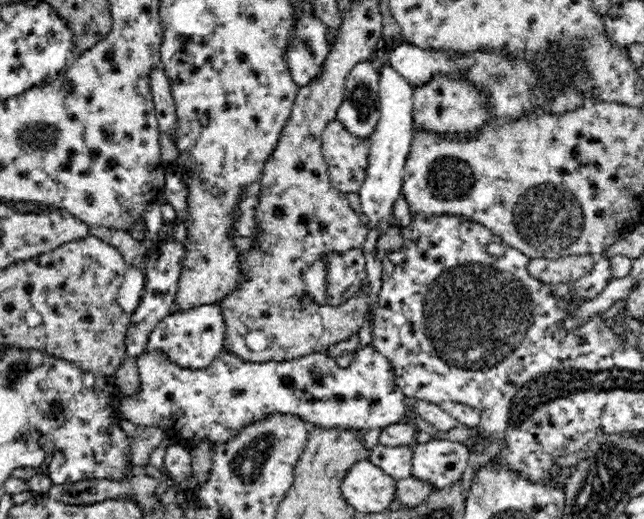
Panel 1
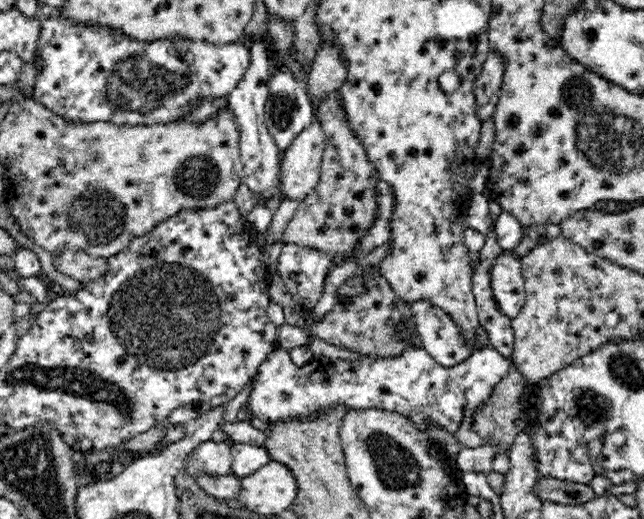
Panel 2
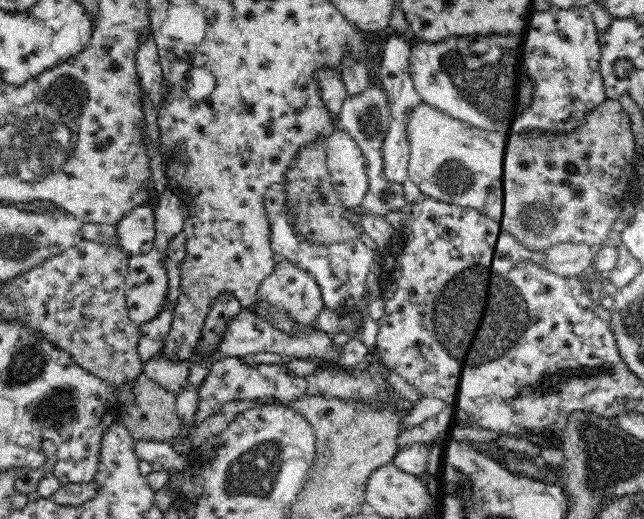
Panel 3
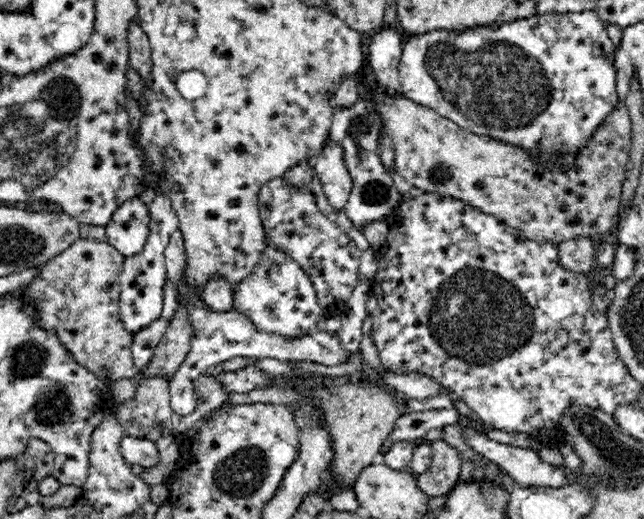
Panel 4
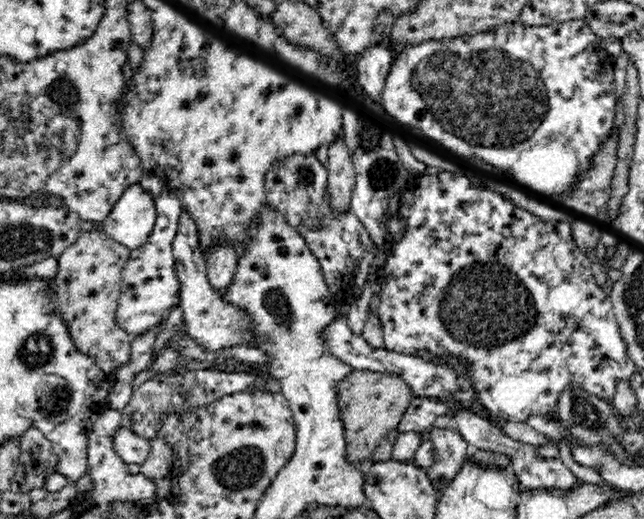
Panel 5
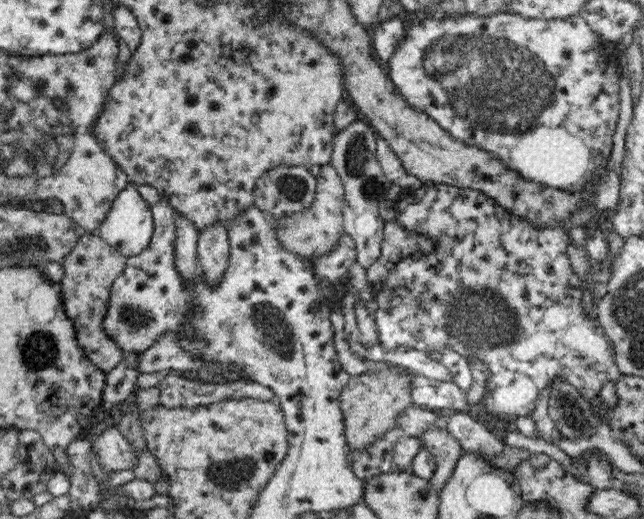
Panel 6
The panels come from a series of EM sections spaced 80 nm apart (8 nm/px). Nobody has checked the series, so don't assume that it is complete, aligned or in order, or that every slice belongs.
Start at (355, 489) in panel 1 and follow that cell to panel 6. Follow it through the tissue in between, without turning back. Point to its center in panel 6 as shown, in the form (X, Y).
(407, 505)

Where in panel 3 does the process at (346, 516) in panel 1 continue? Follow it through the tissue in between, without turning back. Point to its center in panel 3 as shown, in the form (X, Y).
(355, 437)

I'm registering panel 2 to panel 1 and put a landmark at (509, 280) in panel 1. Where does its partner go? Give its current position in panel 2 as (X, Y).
(134, 280)

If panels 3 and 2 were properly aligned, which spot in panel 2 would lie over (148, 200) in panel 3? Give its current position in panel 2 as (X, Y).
(500, 199)

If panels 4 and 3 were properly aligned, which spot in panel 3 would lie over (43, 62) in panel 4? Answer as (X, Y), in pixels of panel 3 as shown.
(45, 62)

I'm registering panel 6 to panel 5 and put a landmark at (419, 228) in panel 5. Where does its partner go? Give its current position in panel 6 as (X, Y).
(412, 241)

